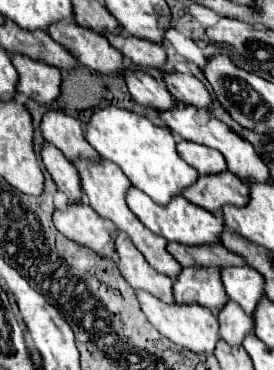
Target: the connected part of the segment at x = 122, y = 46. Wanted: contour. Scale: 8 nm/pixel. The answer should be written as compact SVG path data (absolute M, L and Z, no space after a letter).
M106 31L106 39L110 41L112 47L116 47L124 57L128 57L134 65L138 67L156 67L160 69L166 61L166 51L162 45L126 35L126 33L110 33Z

